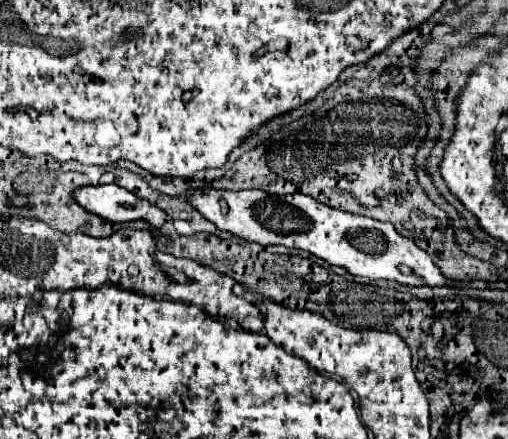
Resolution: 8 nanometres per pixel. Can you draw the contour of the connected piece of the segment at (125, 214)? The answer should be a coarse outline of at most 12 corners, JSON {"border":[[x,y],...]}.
{"border":[[118,184],[82,186],[72,198],[110,222],[146,220],[166,214]]}

